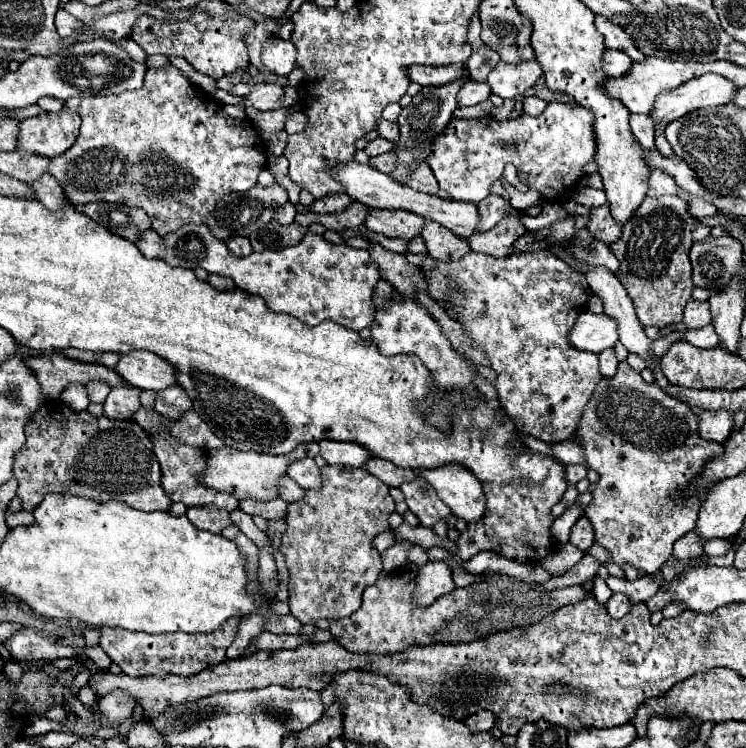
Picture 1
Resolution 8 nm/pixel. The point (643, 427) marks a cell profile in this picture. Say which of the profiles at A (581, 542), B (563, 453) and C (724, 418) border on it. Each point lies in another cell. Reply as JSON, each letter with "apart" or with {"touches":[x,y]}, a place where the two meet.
{"A":{"touches":[591,525]},"B":{"touches":[581,448]},"C":{"touches":[704,438]}}

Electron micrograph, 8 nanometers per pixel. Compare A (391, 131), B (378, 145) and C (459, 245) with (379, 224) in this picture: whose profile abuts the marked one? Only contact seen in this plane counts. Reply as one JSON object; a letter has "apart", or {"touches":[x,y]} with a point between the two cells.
{"A":"apart","B":"apart","C":{"touches":[421,227]}}

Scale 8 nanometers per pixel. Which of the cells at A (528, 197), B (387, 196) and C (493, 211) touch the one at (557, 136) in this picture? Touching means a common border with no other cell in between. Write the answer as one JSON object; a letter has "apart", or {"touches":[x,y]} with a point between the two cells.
{"A":{"touches":[538,191]},"B":{"touches":[463,200]},"C":{"touches":[484,198]}}

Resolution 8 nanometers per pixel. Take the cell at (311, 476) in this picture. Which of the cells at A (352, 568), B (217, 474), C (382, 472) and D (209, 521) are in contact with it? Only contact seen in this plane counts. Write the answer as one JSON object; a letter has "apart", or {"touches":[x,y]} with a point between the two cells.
{"A":{"touches":[321,483]},"B":{"touches":[297,460]},"C":"apart","D":"apart"}

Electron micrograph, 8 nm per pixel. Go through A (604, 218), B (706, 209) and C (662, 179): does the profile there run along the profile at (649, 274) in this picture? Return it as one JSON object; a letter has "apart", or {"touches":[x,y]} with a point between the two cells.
{"A":{"touches":[619,237]},"B":{"touches":[698,216]},"C":{"touches":[661,195]}}

